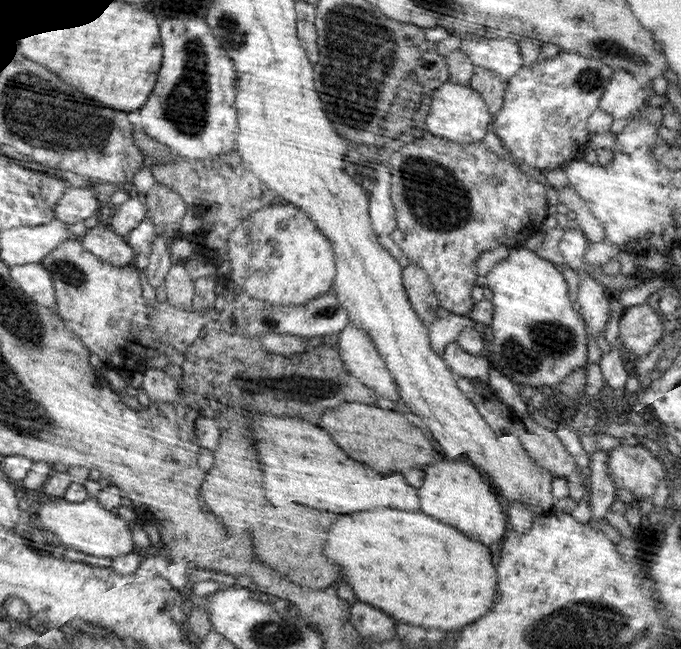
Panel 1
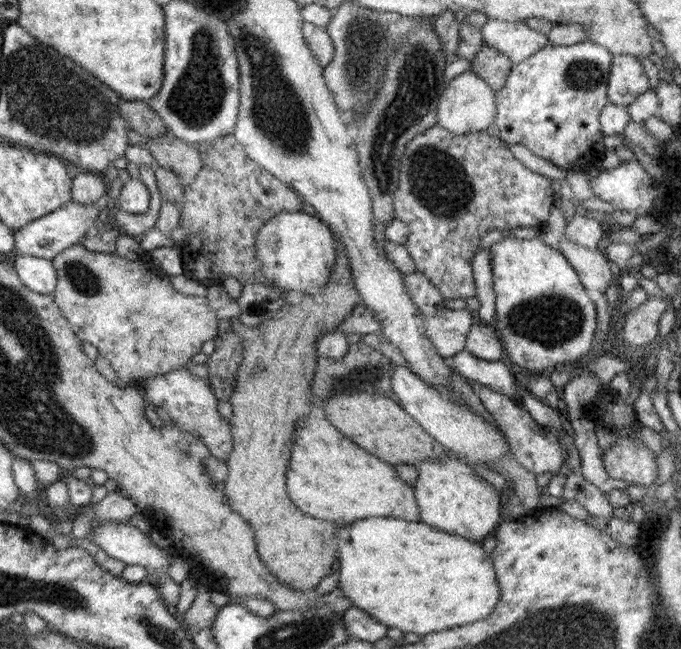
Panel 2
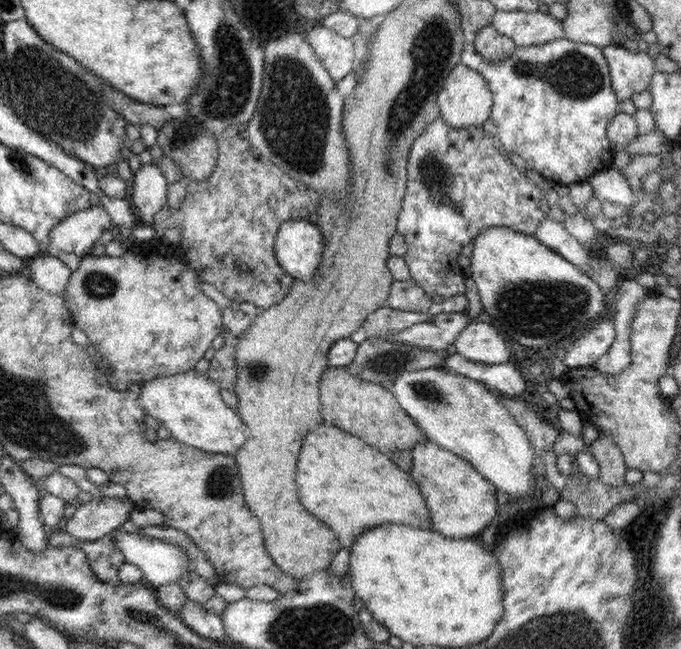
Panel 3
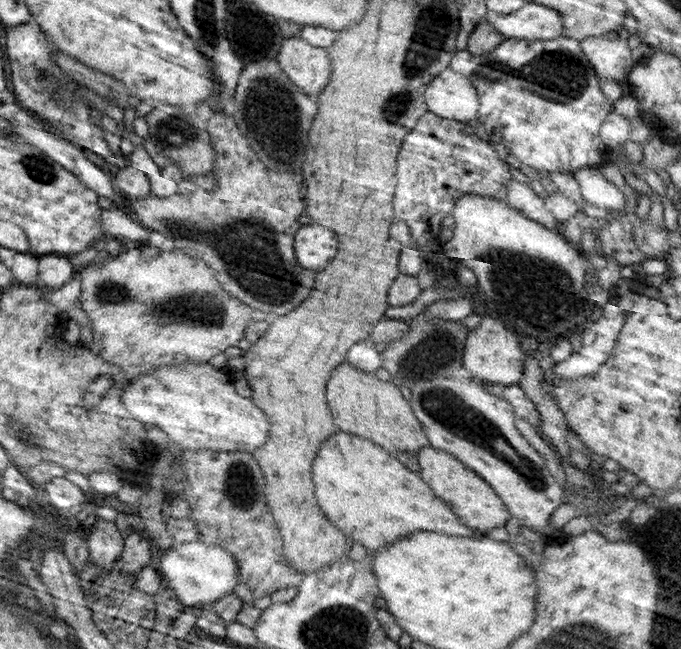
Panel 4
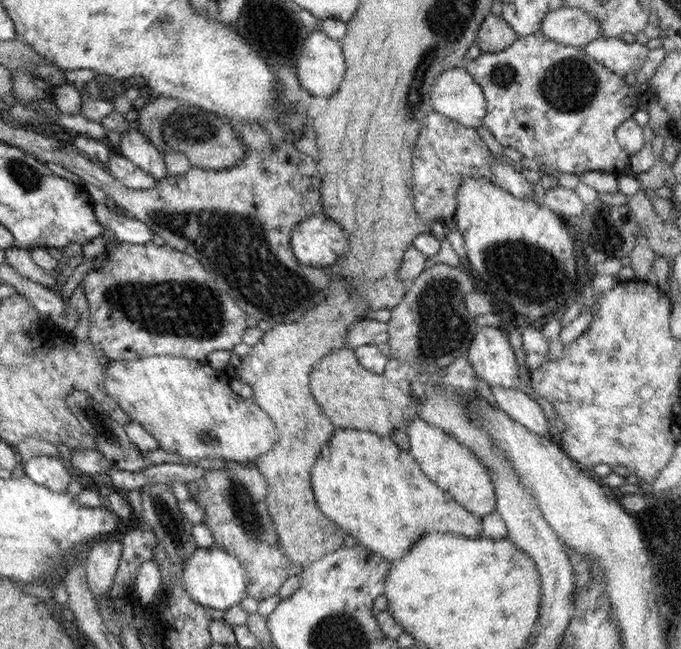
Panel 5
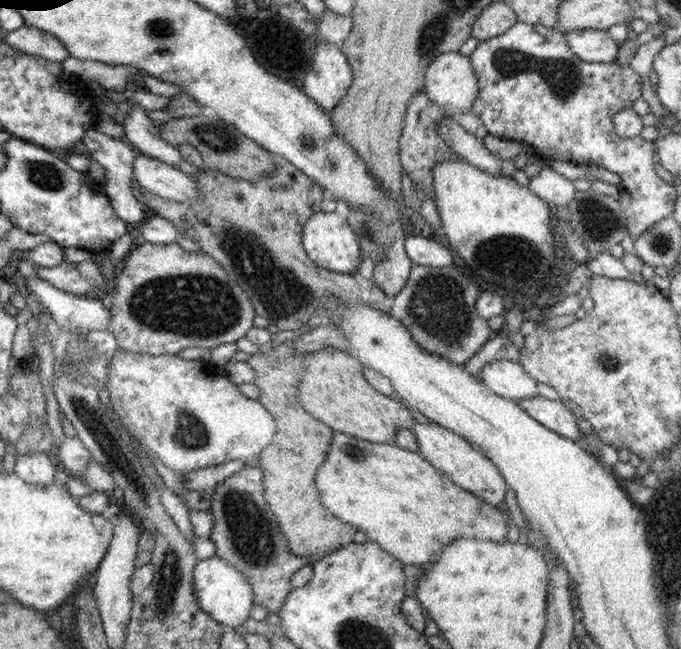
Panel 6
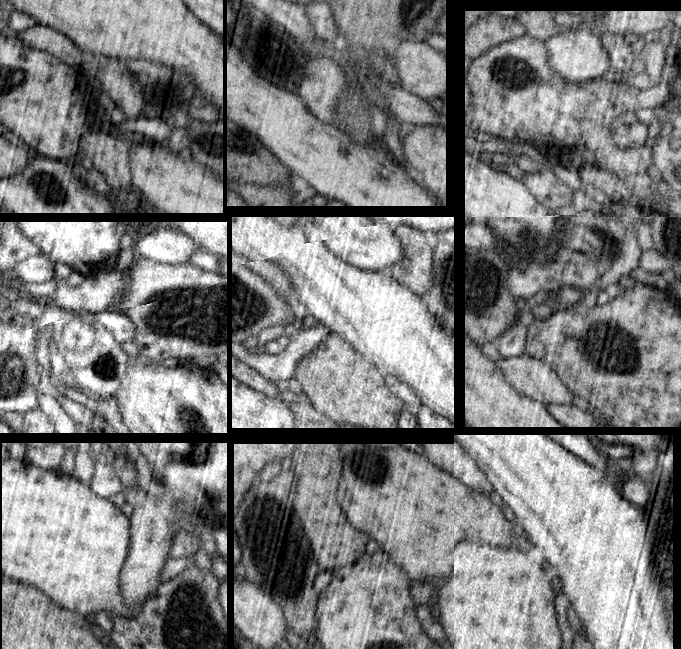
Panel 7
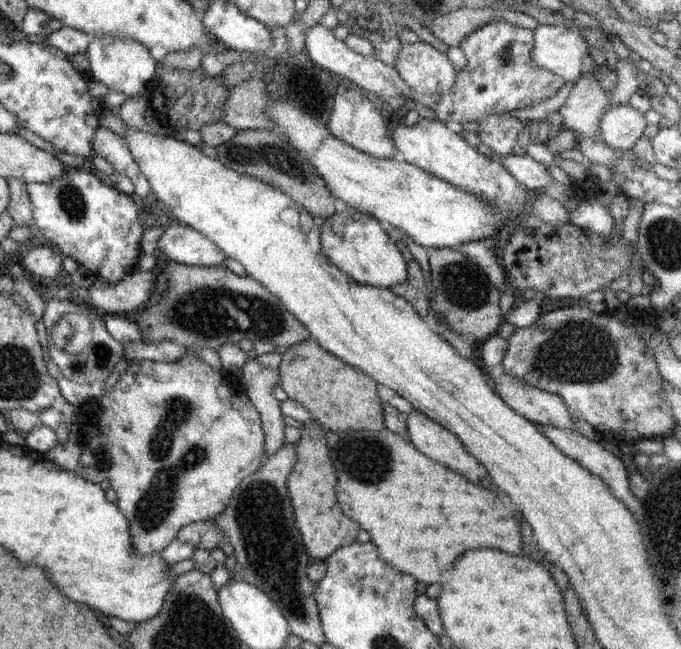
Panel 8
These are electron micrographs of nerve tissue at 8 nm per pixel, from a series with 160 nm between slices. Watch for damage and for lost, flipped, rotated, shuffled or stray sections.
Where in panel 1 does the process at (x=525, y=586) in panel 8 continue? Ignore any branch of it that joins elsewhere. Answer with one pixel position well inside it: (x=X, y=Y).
(x=416, y=570)

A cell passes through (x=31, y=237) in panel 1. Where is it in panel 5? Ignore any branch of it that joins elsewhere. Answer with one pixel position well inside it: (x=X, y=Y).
(x=119, y=225)

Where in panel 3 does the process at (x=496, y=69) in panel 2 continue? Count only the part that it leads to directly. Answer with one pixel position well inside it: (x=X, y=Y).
(x=494, y=48)

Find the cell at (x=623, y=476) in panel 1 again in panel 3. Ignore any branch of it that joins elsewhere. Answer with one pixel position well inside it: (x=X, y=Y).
(x=627, y=404)

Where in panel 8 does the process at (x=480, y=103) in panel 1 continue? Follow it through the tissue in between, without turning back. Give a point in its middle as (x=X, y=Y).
(x=424, y=69)

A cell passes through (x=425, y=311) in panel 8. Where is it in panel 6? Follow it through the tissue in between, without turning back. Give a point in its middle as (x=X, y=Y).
(x=392, y=274)

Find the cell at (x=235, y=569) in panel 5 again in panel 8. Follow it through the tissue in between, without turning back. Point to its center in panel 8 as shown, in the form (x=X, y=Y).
(x=258, y=621)

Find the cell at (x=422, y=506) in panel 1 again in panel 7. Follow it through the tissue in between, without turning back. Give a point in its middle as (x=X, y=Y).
(x=444, y=451)

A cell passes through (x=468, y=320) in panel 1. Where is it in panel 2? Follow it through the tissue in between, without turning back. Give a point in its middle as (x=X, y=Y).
(x=448, y=331)

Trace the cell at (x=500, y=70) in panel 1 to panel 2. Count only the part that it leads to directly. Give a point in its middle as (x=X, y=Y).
(x=515, y=39)

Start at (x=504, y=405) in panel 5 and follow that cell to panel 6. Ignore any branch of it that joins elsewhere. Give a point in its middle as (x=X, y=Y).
(x=558, y=416)

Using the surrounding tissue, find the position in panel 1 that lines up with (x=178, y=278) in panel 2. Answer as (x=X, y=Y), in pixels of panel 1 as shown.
(x=172, y=281)

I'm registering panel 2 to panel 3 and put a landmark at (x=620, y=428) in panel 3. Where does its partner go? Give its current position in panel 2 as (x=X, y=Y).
(x=613, y=442)

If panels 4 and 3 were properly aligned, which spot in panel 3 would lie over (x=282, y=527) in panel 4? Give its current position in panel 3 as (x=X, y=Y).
(x=270, y=525)

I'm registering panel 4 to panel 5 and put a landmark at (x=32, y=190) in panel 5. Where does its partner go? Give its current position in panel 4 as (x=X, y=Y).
(x=54, y=191)

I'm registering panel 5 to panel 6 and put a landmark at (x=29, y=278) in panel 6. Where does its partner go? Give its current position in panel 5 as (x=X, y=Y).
(x=20, y=279)

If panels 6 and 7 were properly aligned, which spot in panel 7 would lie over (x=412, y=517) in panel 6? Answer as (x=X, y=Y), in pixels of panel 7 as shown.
(x=416, y=525)

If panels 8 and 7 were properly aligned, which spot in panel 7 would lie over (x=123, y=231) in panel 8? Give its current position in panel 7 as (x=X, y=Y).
(x=115, y=238)

